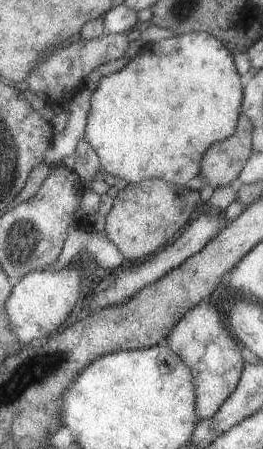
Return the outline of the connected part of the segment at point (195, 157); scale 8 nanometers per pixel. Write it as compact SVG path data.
M189 32L175 37L144 44L141 49L128 61L121 70L99 79L97 87L90 97L90 110L82 138L95 150L101 167L102 175L113 175L121 184L126 182L139 183L143 180L157 179L176 185L185 186L195 175L200 173L200 163L205 150L216 141L229 137L237 127L237 120L241 114L243 87L239 80L239 73L235 70L232 53L207 32Z

